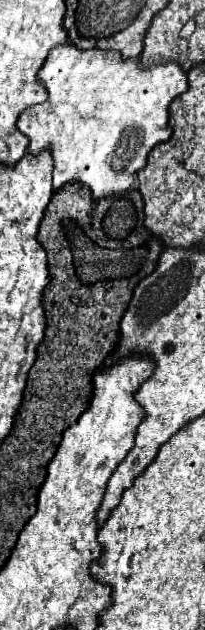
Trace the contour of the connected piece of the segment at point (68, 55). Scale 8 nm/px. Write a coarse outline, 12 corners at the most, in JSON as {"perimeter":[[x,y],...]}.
{"perimeter":[[52,48],[24,110],[54,190],[124,194],[172,136],[178,62]]}

